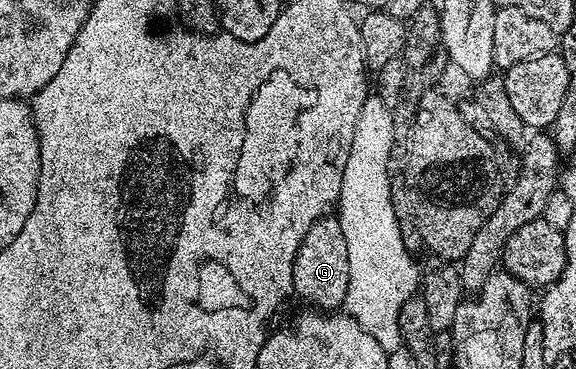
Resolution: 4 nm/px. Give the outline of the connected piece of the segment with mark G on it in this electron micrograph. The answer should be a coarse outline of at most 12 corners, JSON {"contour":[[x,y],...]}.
{"contour":[[337,216],[316,220],[294,257],[293,293],[319,312],[348,296]]}

